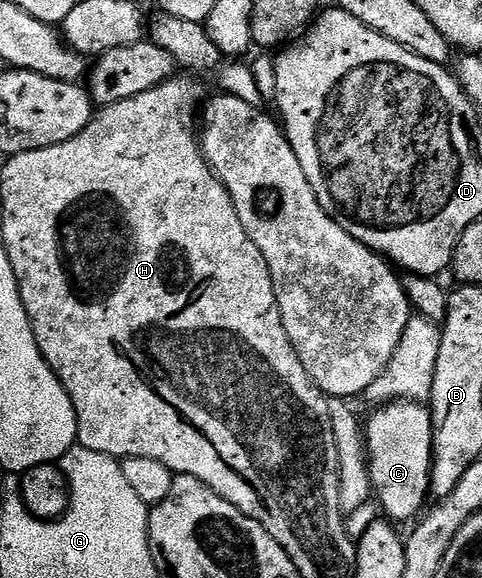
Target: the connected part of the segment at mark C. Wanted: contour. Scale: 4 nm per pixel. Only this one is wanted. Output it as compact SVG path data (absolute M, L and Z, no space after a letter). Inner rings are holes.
M398 401L389 403L375 410L369 421L366 421L366 442L369 475L375 496L380 496L380 505L389 513L393 522L408 521L416 512L425 508L424 500L430 497L432 480L432 414L423 404L415 401Z

